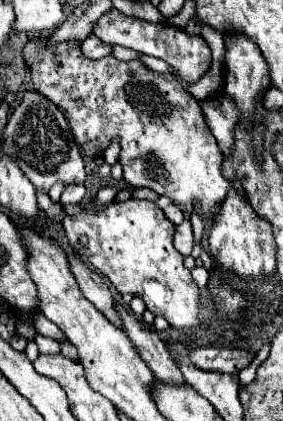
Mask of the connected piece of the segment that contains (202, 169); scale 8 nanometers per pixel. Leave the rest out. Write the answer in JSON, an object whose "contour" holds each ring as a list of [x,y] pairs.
{"contour":[[[46,36],[32,38],[24,46],[24,60],[32,74],[34,90],[52,100],[60,110],[64,110],[68,124],[74,132],[76,142],[86,156],[102,154],[112,138],[120,138],[122,152],[120,162],[124,166],[124,182],[132,188],[152,188],[156,194],[168,196],[174,204],[198,206],[212,216],[218,212],[220,202],[230,190],[230,182],[222,176],[222,150],[216,144],[216,138],[208,130],[200,102],[192,98],[184,84],[174,74],[158,74],[146,68],[140,60],[122,62],[114,56],[100,60],[90,60],[82,54],[80,44],[60,42],[50,46]]]}

